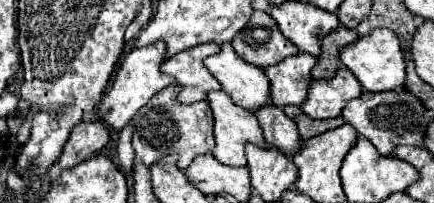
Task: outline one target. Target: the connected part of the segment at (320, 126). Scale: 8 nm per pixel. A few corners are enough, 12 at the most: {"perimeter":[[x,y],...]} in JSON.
{"perimeter":[[293,116],[303,140],[345,124],[343,118],[313,120]]}

